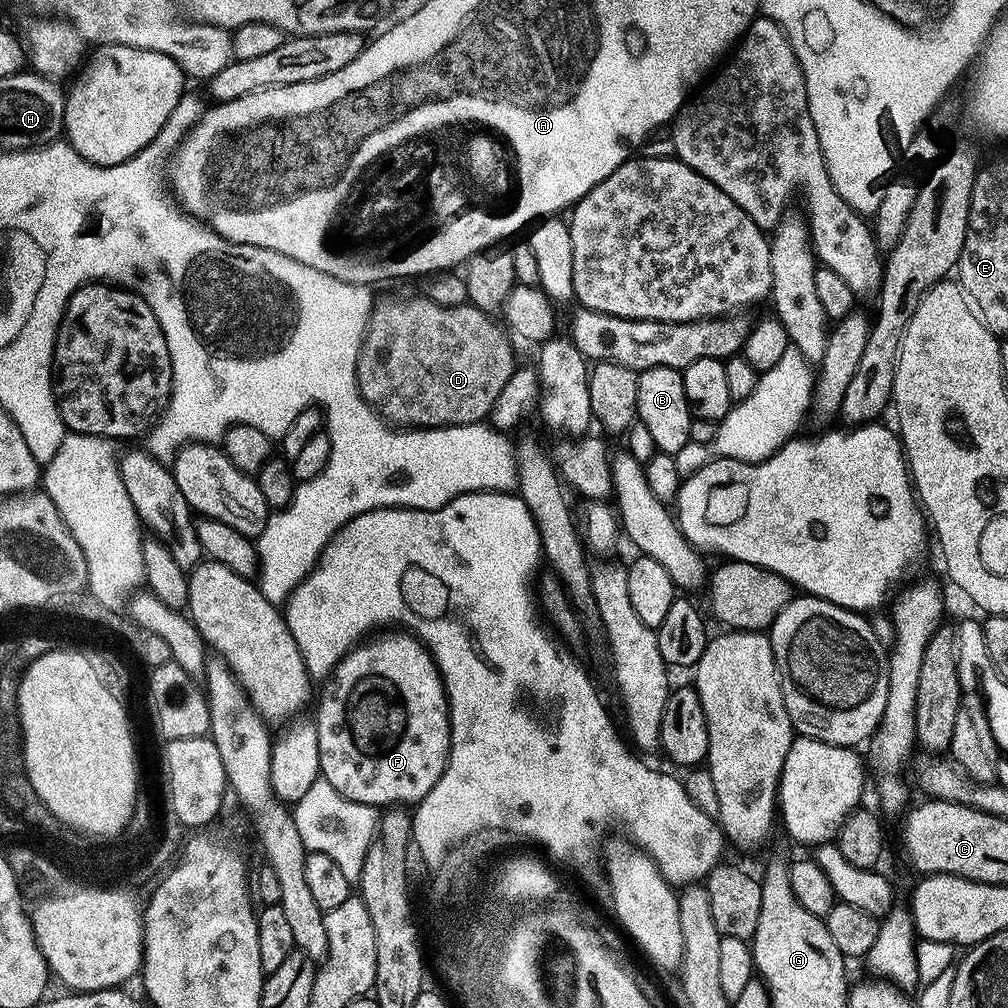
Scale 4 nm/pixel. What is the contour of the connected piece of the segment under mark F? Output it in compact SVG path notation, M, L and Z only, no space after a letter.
M388 630L373 635L336 663L330 682L323 688L324 693L314 715L323 780L338 794L356 803L415 806L424 800L426 794L434 790L438 778L442 778L452 745L444 679L440 677L427 648L404 630Z

